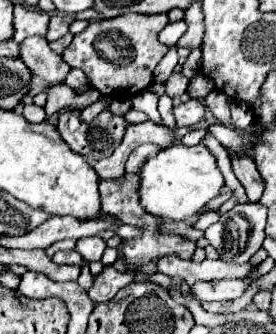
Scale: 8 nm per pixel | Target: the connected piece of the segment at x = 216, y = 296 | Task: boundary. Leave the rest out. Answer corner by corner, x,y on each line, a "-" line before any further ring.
222,279
211,280
211,282
195,282
193,286
189,286
191,294
197,300
205,300
205,302
213,302
213,300
233,300
239,298
247,289
244,280
239,279

